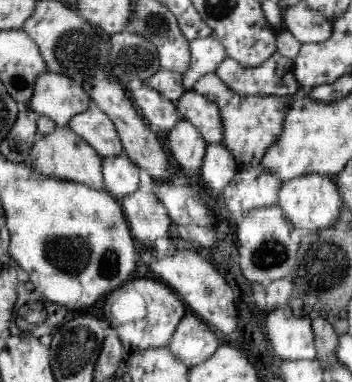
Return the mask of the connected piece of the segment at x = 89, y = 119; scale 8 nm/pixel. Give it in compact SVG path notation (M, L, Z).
M94 105L80 114L75 114L68 127L101 157L125 154L123 144L115 132L114 123Z

